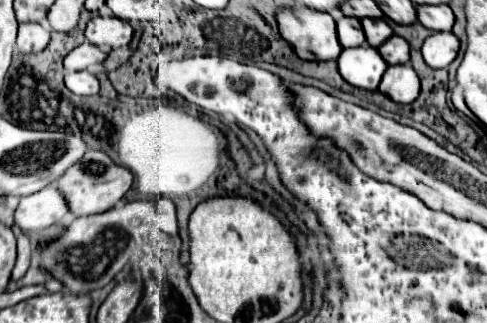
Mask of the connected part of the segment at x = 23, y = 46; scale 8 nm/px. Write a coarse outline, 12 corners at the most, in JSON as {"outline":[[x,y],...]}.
{"outline":[[38,23],[18,27],[16,51],[40,53],[50,31]]}

